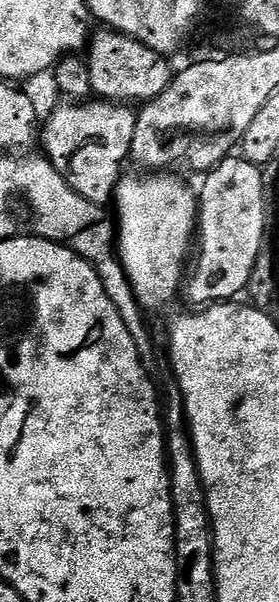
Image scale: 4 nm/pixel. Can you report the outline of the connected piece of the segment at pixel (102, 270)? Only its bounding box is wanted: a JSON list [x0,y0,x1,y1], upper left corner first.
[69,220,159,376]

